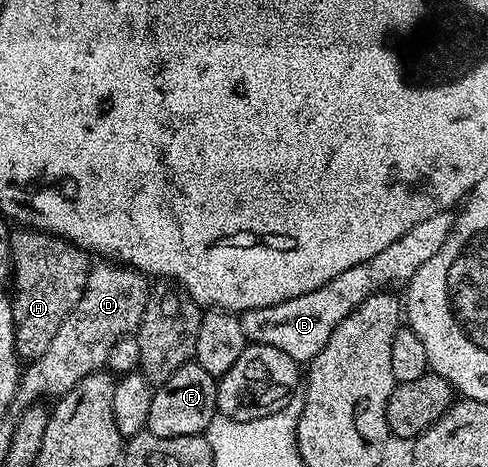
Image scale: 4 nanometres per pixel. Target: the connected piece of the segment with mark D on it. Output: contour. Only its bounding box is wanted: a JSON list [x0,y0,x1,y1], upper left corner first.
[18,262,150,406]

